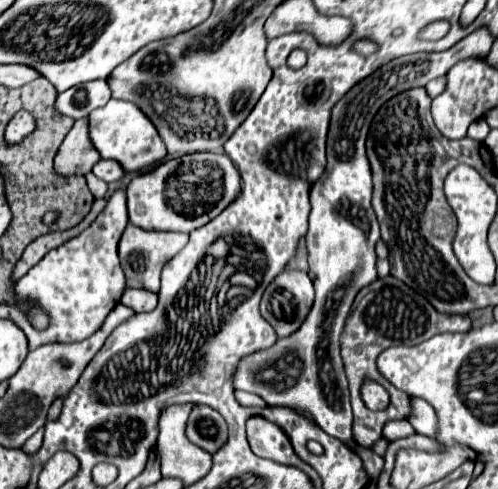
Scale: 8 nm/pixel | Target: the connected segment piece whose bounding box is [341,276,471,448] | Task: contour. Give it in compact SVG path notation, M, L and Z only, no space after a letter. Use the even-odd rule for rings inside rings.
M385 276L385 278L377 278L375 282L371 282L369 286L365 286L357 298L355 304L351 308L351 314L347 318L347 326L345 332L341 336L341 356L345 362L345 372L349 378L349 390L351 390L351 406L353 406L353 438L359 446L363 448L373 448L373 444L381 438L381 430L385 426L385 422L389 420L403 420L409 414L409 396L401 390L397 390L387 378L383 378L377 370L377 356L387 350L389 346L415 346L421 344L429 338L433 338L435 334L441 332L467 332L471 328L471 320L467 314L459 314L459 316L445 316L441 312L437 312L429 300L425 300L425 296L421 296L419 292L415 292L413 288L409 288L407 284L403 284L401 280L393 278L393 276ZM365 378L373 378L375 382L379 382L381 386L385 386L385 390L391 394L391 404L387 406L387 410L381 412L371 412L363 406L361 402L361 382Z

